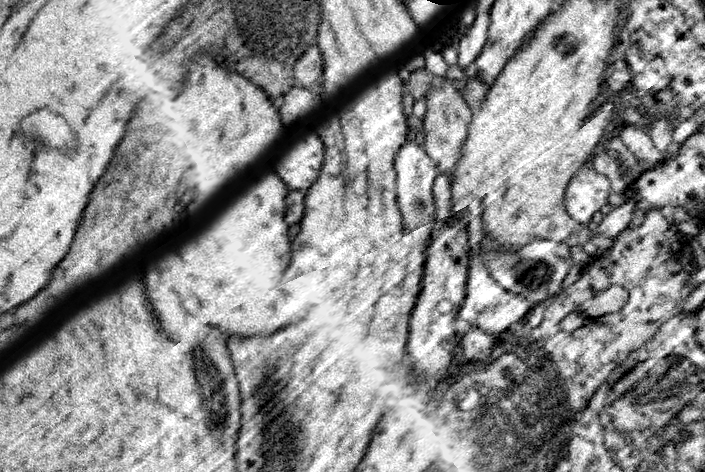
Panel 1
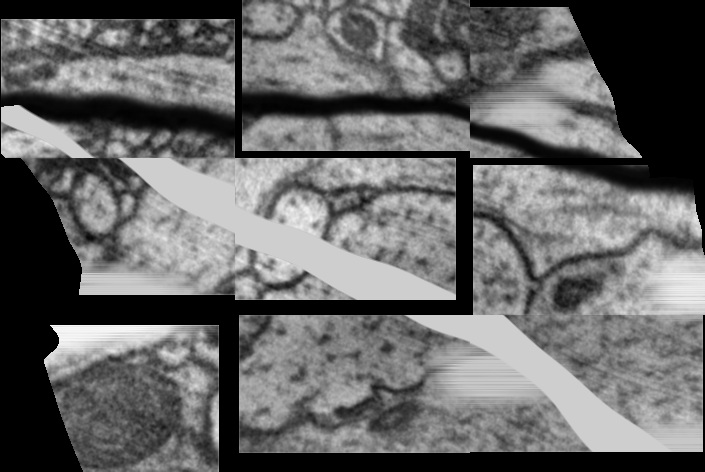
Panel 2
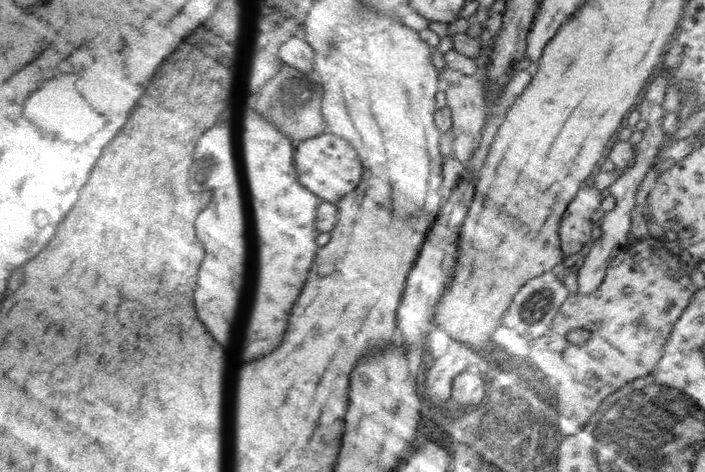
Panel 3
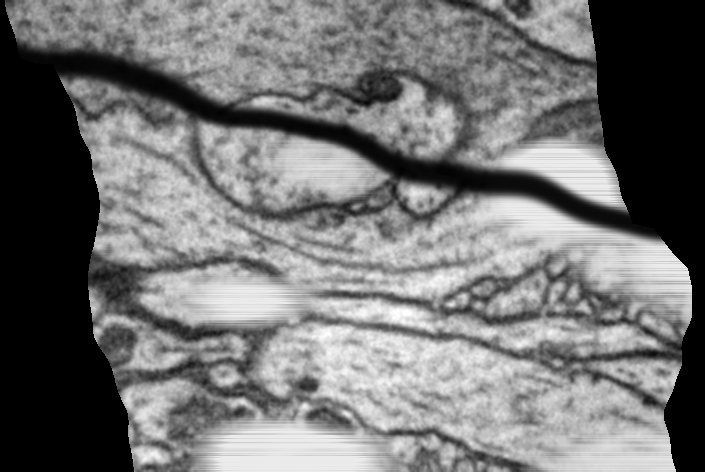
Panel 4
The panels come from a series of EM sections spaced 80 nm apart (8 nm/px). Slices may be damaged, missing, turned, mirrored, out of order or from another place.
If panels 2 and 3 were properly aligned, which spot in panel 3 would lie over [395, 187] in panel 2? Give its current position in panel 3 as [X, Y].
[312, 272]

